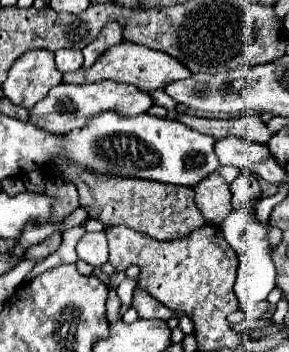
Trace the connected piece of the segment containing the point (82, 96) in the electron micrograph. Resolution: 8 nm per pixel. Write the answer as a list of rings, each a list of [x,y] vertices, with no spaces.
[[[98,81],[98,83],[84,83],[84,85],[54,85],[50,93],[38,101],[34,107],[28,109],[28,121],[44,131],[50,133],[68,133],[72,129],[78,129],[80,125],[86,125],[86,121],[102,111],[118,111],[124,115],[138,115],[148,111],[154,105],[152,97],[144,91],[134,89],[132,85],[114,83],[114,81]]]

